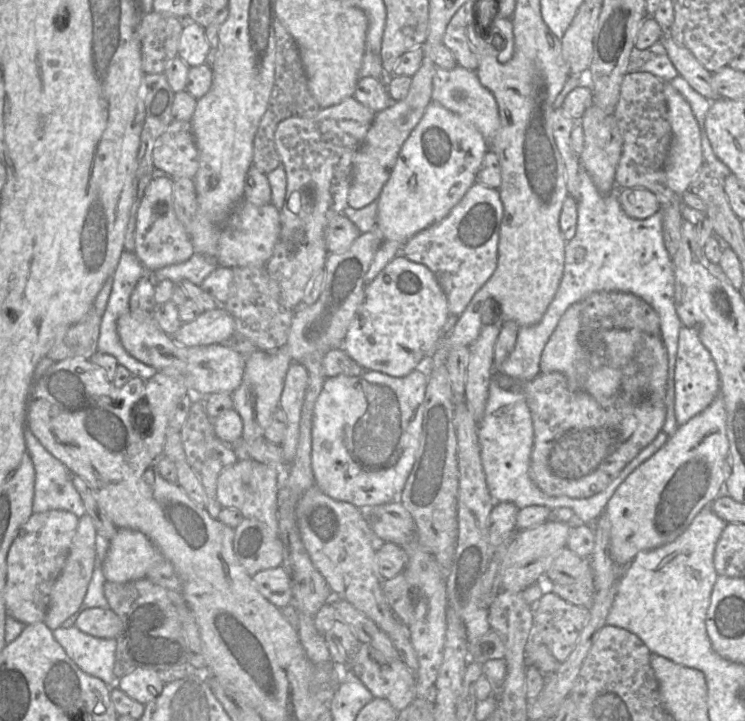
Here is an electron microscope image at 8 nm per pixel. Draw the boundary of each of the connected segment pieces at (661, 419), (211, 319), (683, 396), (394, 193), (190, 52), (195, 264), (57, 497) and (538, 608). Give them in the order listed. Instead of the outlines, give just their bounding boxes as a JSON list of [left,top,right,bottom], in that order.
[[497,372,666,498],[173,307,235,347],[674,326,720,426],[376,102,489,244],[177,21,208,67],[154,253,218,286],[24,425,85,518],[531,591,589,663]]

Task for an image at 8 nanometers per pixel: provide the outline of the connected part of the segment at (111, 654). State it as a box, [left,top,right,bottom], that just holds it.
[52,627,117,686]

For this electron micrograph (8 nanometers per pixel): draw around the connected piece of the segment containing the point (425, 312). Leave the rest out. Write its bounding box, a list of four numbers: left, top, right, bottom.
[343,255,448,377]

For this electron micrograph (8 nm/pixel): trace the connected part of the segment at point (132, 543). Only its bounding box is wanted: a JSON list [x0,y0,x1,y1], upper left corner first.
[102,529,163,583]

